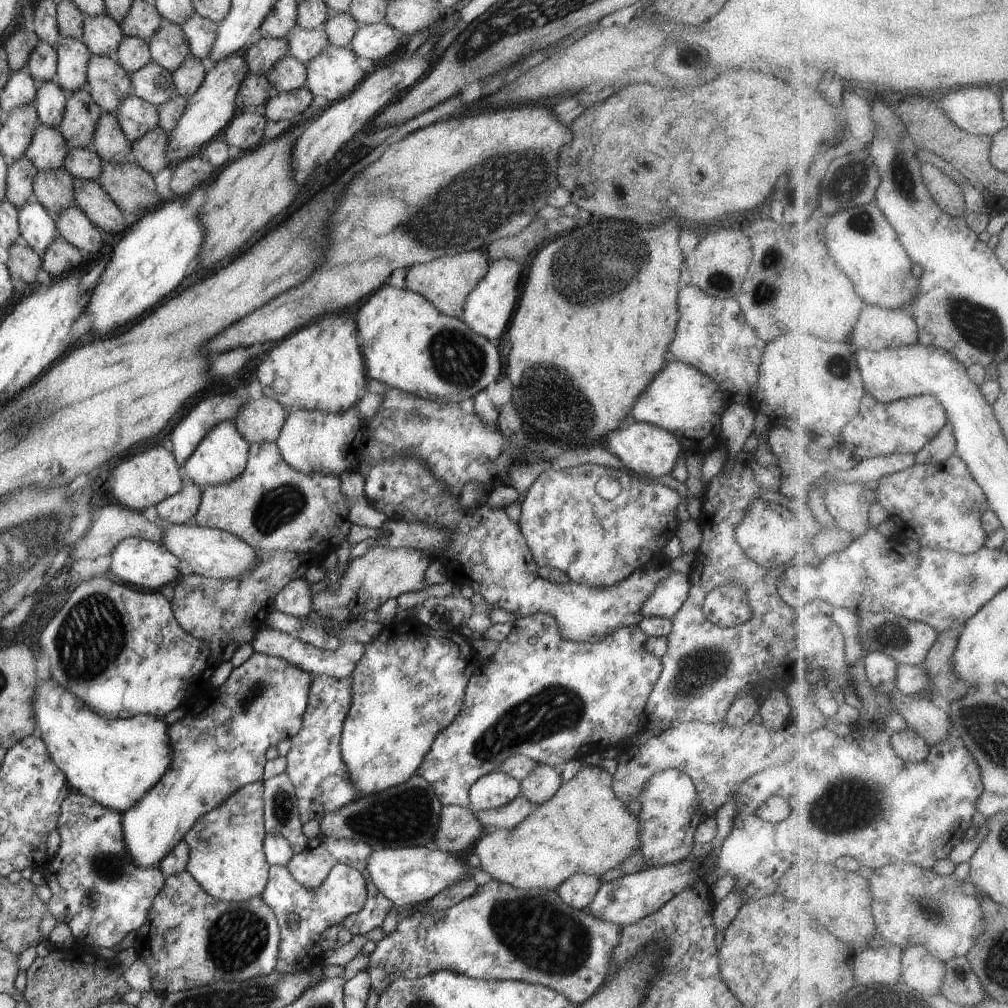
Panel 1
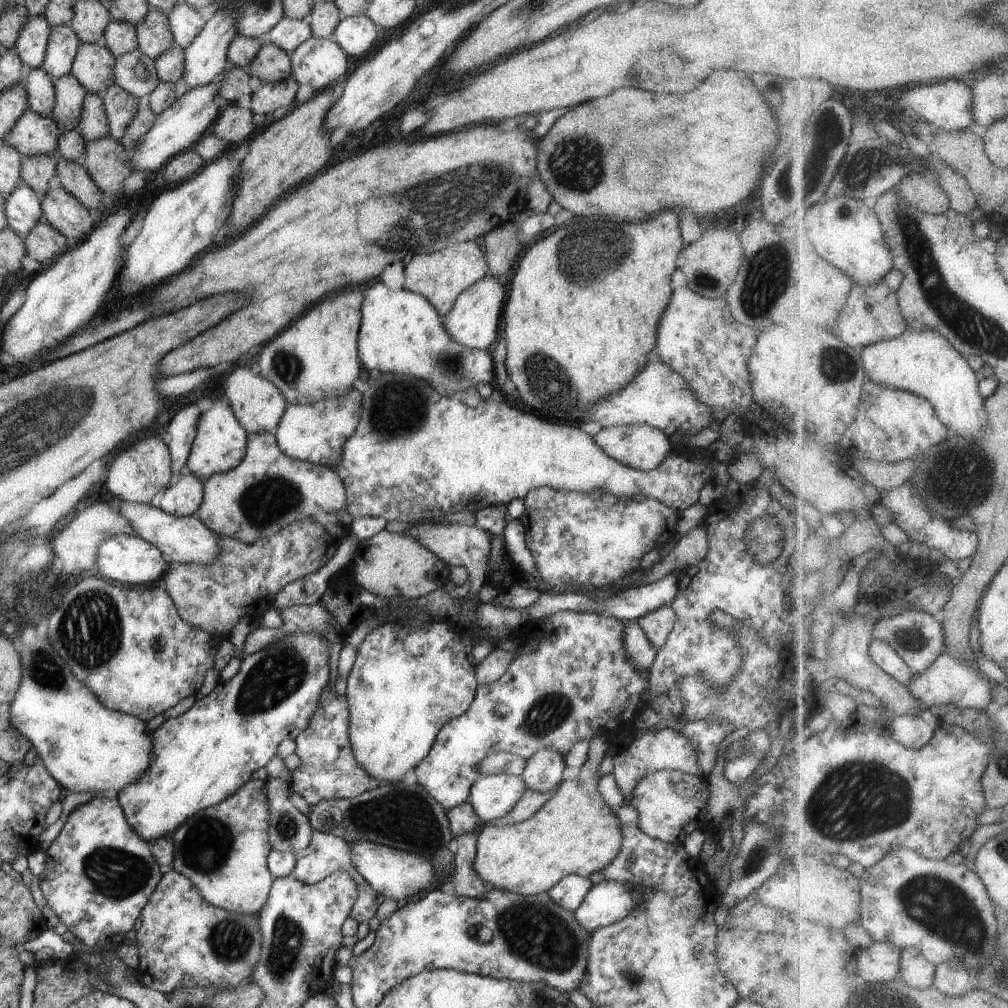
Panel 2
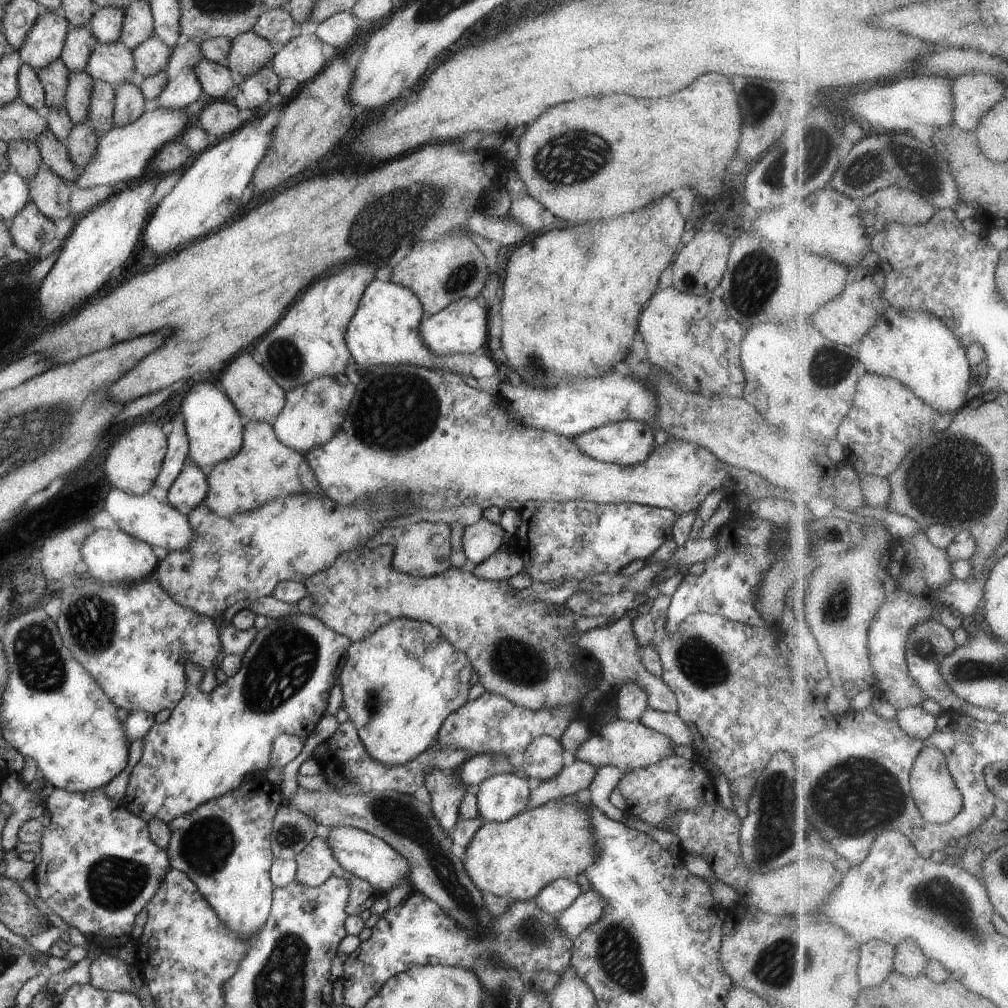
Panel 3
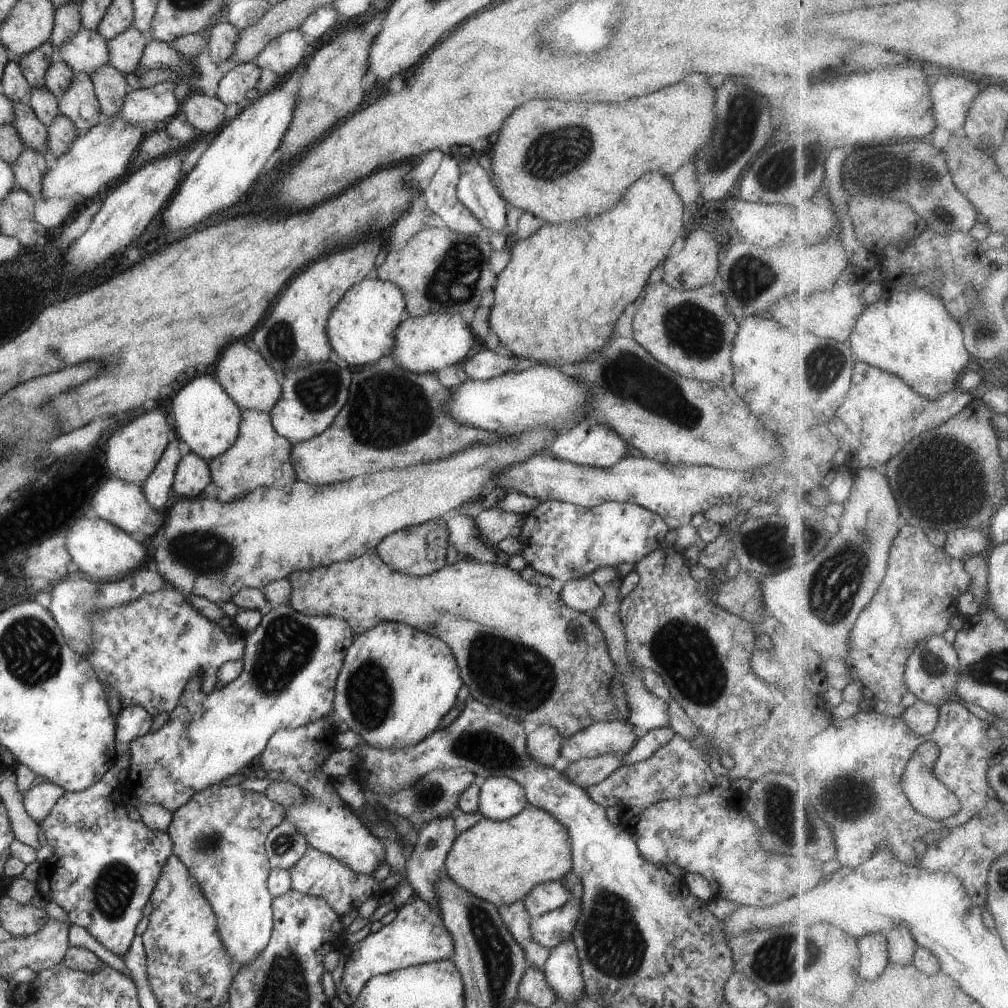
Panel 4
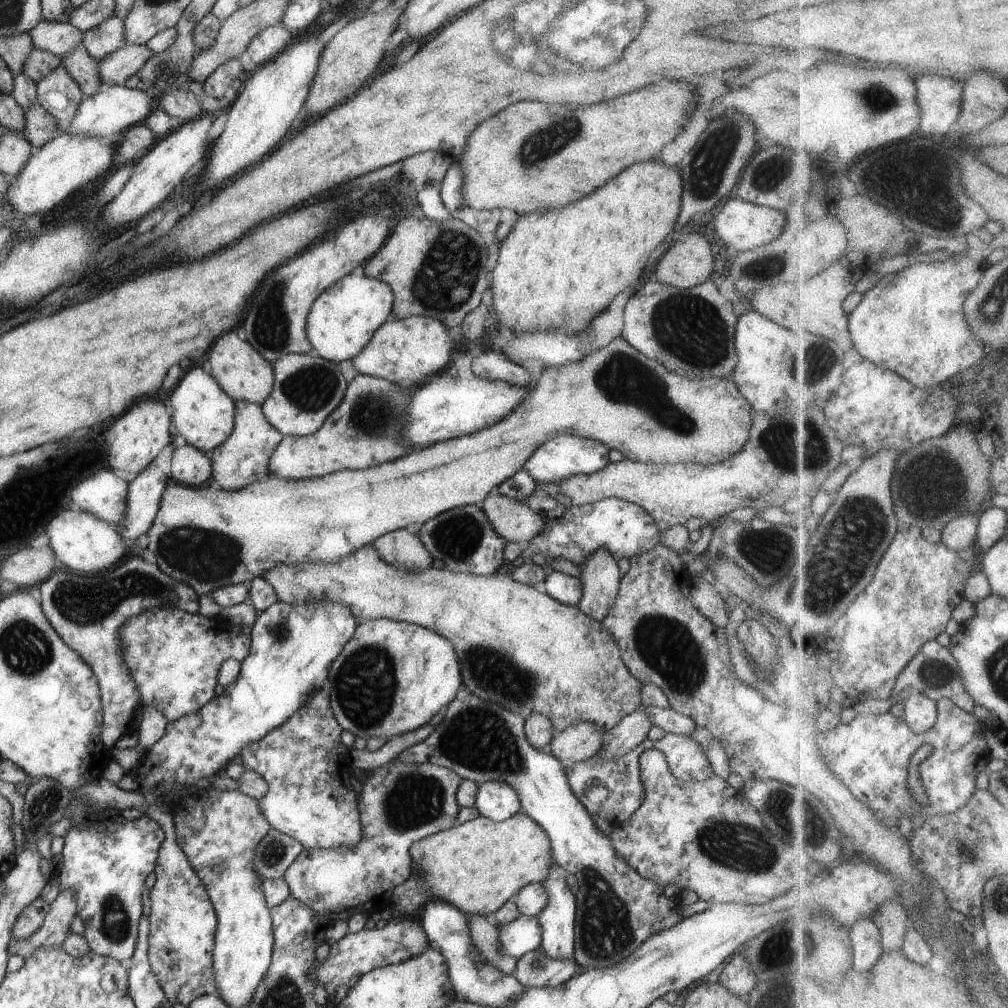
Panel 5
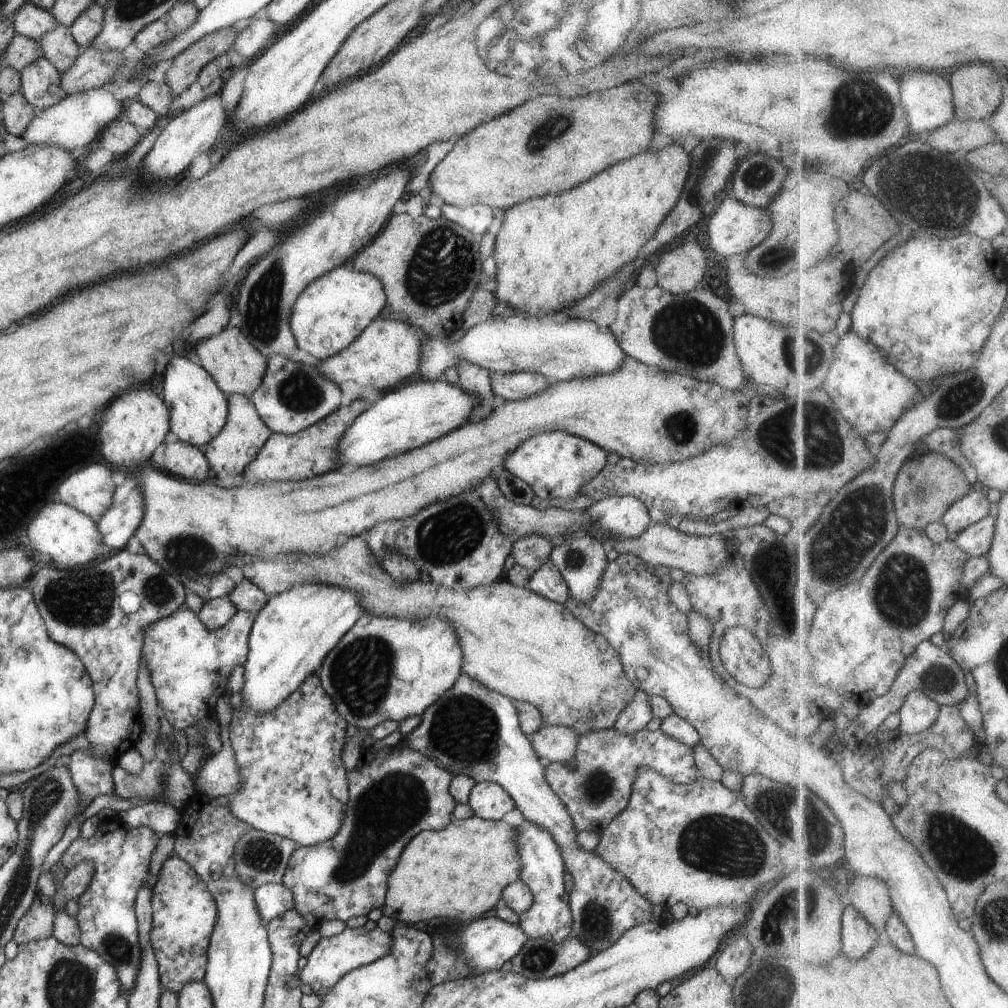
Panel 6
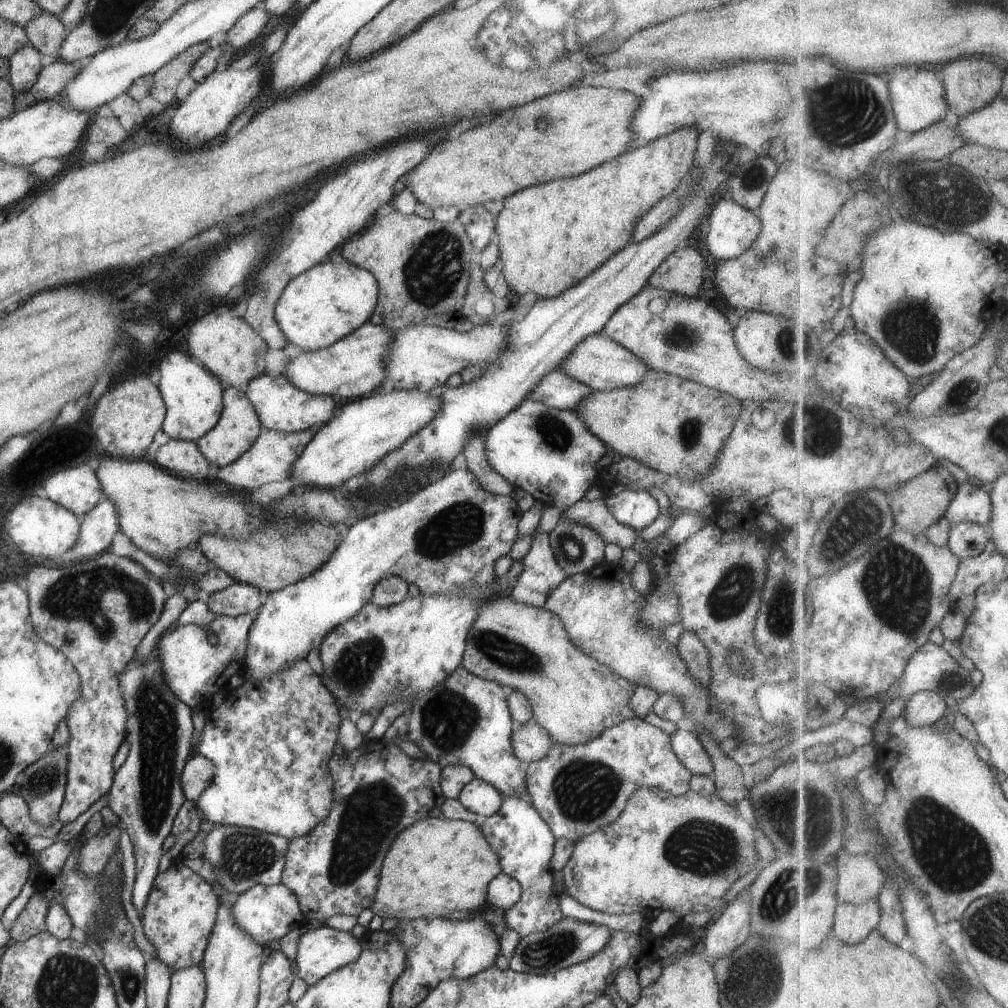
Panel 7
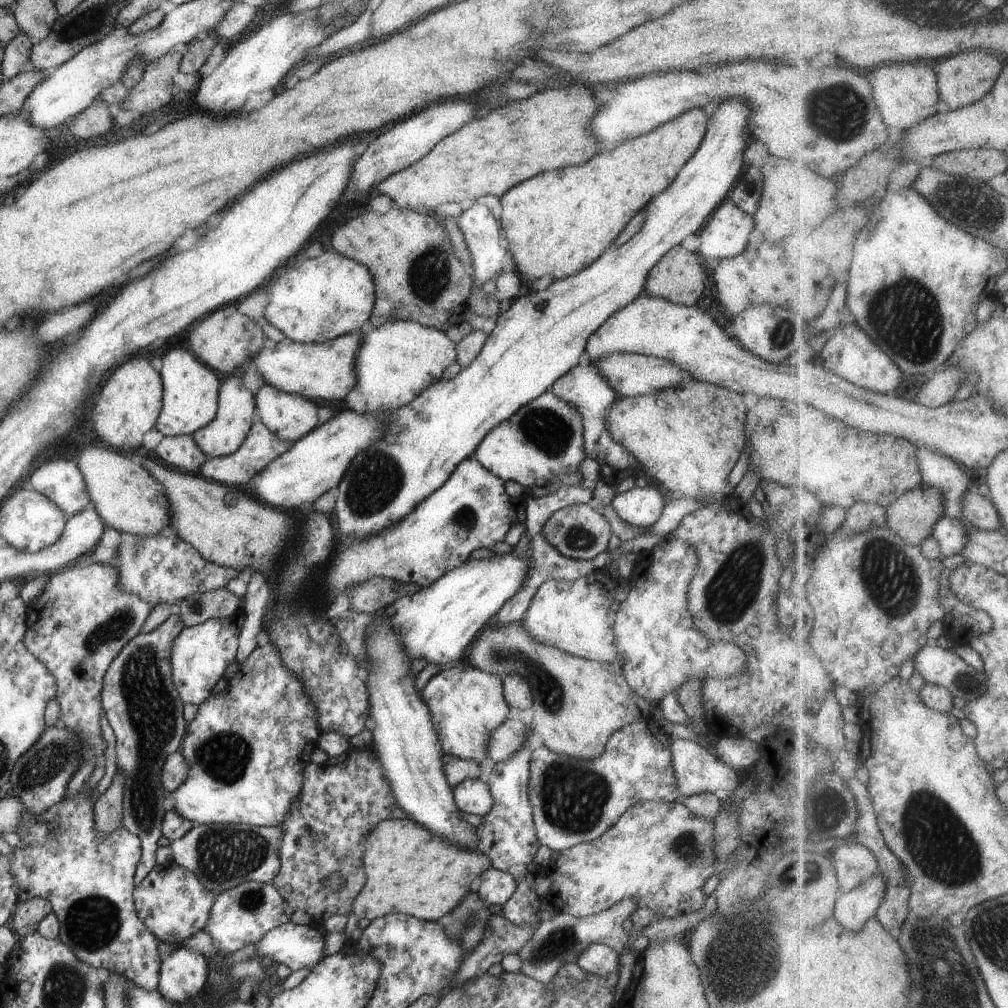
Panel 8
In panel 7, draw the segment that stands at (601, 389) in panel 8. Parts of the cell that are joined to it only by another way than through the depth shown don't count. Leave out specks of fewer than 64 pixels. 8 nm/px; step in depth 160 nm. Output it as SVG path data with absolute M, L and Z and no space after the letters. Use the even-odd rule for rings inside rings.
M554 369L542 377L542 382L538 384L538 388L532 394L528 394L528 399L534 400L534 402L544 402L549 408L560 411L573 411L592 392L590 386Z

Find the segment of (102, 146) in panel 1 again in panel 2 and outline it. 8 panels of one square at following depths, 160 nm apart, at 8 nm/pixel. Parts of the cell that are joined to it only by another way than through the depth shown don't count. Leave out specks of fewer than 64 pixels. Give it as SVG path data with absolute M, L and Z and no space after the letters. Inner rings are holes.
M87 94L81 110L81 119L77 130L85 142L95 141L109 136L109 122L105 113L102 97Z

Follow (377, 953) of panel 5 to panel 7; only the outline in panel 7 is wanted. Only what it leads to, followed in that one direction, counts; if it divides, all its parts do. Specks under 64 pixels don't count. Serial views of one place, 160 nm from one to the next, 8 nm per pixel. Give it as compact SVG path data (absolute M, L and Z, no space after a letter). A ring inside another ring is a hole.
M322 926L316 930L306 930L300 934L300 940L296 942L298 953L296 954L296 964L298 977L304 980L308 986L316 984L318 980L325 978L334 970L346 966L350 962L355 962L356 958L362 954L362 944L351 931L342 932Z

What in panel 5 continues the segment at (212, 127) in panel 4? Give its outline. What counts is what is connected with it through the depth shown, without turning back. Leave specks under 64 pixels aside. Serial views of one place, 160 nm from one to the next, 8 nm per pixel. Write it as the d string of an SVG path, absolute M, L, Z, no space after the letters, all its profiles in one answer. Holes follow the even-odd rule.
M170 89L156 102L173 119L185 123L202 116L205 111L200 107L200 99L191 91Z

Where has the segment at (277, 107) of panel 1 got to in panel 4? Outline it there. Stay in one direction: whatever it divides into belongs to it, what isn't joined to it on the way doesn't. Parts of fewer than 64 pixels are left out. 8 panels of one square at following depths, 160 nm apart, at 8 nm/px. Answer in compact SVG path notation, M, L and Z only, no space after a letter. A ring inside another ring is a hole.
M254 61L232 67L220 80L216 98L225 105L242 102L246 94L256 88L260 80L260 69Z

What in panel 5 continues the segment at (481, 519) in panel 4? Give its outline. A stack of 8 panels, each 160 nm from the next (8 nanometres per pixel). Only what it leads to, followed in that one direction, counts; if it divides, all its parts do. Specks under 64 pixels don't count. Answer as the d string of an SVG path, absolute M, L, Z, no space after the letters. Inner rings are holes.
M496 491L490 492L480 507L496 534L508 543L525 545L542 530L545 523L543 514L534 512L522 501L500 495Z

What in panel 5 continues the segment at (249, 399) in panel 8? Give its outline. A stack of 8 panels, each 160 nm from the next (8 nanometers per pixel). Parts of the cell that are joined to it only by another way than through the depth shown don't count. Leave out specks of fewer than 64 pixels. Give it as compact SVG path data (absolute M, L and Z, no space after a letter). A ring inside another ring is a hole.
M235 401L235 417L232 434L210 455L211 477L225 491L239 491L249 484L260 482L269 472L269 458L284 438L264 416L261 405L246 401Z

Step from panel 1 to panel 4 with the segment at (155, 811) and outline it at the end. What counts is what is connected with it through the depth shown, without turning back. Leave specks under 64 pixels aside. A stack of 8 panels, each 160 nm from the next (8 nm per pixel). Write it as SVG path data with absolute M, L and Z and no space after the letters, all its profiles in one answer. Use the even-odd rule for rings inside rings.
M289 604L278 605L276 608L271 608L270 612L262 617L260 626L256 627L251 633L246 634L245 638L245 651L243 659L242 674L233 680L226 683L221 690L214 690L210 694L203 693L201 691L201 680L198 677L194 677L190 685L184 687L184 692L180 695L177 705L169 711L168 722L160 729L155 731L149 731L144 736L135 738L130 746L131 763L129 766L129 775L121 784L121 791L125 796L125 799L132 800L137 799L143 803L150 803L151 805L160 805L174 812L182 805L188 804L192 797L205 788L218 785L222 780L230 778L230 776L236 776L238 772L244 770L246 766L250 766L262 751L266 748L270 737L280 729L295 729L307 725L308 723L320 720L322 717L326 717L330 714L333 707L333 700L335 697L335 682L342 668L345 654L352 646L354 641L354 634L351 628L343 620L334 617L323 617L314 615L305 615L294 610Z

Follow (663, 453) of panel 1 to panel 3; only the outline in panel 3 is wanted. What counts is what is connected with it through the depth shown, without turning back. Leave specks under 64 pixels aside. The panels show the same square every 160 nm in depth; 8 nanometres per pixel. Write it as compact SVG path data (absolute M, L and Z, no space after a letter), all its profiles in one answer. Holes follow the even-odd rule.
M623 420L619 423L608 423L571 439L578 445L580 451L596 460L624 466L636 466L643 463L655 449L654 432L653 428L645 422Z

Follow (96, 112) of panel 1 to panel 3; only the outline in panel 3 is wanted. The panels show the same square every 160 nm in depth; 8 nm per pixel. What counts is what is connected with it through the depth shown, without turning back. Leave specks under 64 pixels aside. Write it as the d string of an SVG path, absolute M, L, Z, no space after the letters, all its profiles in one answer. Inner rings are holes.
M58 57L37 73L45 88L45 108L61 109L64 107L69 76L71 75L68 67Z

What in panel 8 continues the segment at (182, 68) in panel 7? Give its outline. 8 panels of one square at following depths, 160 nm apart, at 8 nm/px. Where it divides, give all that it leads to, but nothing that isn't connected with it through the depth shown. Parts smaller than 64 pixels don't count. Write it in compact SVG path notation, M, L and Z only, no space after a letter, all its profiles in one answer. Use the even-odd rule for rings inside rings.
M174 52L153 61L148 60L142 78L128 89L120 107L143 114L164 108L168 110L168 104L176 98L172 78L179 71L182 59L180 52Z

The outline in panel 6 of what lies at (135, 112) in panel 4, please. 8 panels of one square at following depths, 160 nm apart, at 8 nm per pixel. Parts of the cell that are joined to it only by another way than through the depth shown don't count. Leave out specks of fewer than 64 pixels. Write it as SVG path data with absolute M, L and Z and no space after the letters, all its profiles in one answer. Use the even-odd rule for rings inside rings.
M108 86L91 91L72 93L58 104L44 109L42 116L36 116L20 137L30 145L54 145L72 152L75 148L84 148L99 138L108 123L118 119L125 109L124 101L114 97Z

